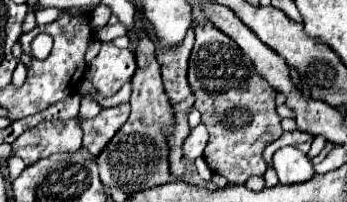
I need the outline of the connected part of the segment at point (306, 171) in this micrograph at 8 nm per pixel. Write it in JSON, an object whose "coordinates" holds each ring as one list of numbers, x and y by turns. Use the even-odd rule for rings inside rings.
{"coordinates":[[290,146,280,148,274,154,272,168,278,174,280,184,298,184,316,176,316,170,310,158,304,152,298,152,296,148,290,148]]}

